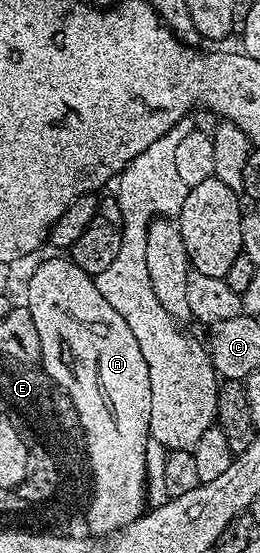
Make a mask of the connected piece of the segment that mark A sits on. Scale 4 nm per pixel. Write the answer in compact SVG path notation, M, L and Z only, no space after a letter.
M55 256L59 258L51 258L48 262L43 262L31 274L31 279L25 282L25 288L29 292L32 310L34 311L35 323L39 328L39 334L42 335L43 353L46 355L47 366L50 366L51 374L55 375L55 379L59 379L63 385L70 387L71 394L74 394L76 406L79 406L85 428L85 462L91 465L89 477L92 478L95 485L89 491L89 501L87 506L87 526L92 535L110 536L118 534L121 528L125 528L130 522L136 522L139 515L144 513L145 503L147 500L147 473L145 472L145 444L151 432L151 389L149 388L149 368L145 368L145 356L141 356L141 347L137 345L137 339L133 336L133 331L129 329L129 324L125 324L125 316L121 316L121 312L117 312L117 308L113 308L113 304L109 304L109 300L105 300L105 296L101 296L101 292L97 288L94 277L86 274L81 268L77 268L77 264L68 260L63 256Z

